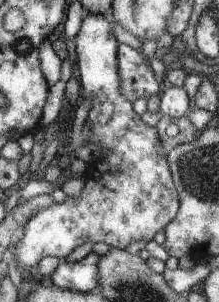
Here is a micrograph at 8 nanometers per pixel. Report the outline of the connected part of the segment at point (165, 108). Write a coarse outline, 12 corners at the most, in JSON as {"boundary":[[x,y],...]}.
{"boundary":[[181,87],[161,93],[159,110],[143,113],[142,121],[155,126],[165,117],[189,112],[189,97]]}

